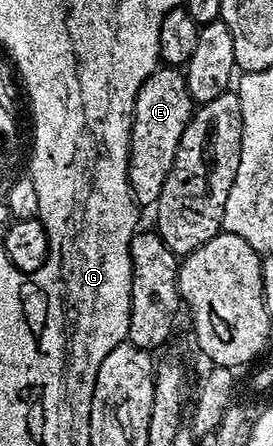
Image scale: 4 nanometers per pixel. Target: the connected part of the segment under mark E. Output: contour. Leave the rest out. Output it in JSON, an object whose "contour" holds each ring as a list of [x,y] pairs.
{"contour":[[[163,65],[144,80],[136,96],[130,133],[130,191],[139,207],[153,207],[157,203],[160,188],[168,180],[168,168],[172,168],[176,156],[176,144],[180,144],[180,136],[184,136],[184,128],[195,109],[196,103],[190,97],[186,75],[181,69]]]}

